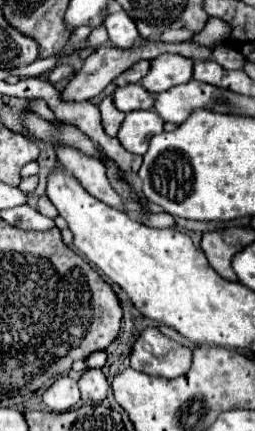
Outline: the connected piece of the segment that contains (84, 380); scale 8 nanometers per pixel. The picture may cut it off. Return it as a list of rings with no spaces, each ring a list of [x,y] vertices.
[[[93,368],[87,370],[81,378],[79,378],[79,388],[81,388],[81,398],[83,402],[101,402],[107,392],[109,392],[109,382],[105,378],[105,374],[101,372],[101,368]]]

